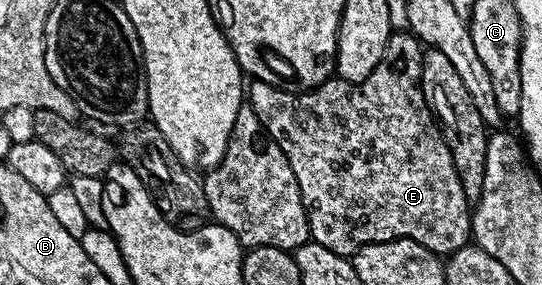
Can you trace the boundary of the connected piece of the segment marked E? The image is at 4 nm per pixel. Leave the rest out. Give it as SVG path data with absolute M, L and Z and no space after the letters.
M395 32L387 41L385 56L381 60L381 64L377 64L377 68L373 68L373 72L364 82L346 82L344 78L332 76L315 89L302 92L258 80L250 83L252 86L249 105L253 108L253 112L257 112L261 124L267 129L271 139L279 145L281 152L285 152L285 156L289 160L289 168L293 168L293 176L297 176L297 184L303 197L303 206L307 210L307 223L311 229L310 241L329 248L329 252L354 256L362 246L367 246L370 242L388 242L398 238L408 238L425 248L429 248L434 254L449 256L455 250L461 249L472 241L472 207L461 188L461 180L457 176L453 156L443 139L443 131L439 123L435 121L435 115L431 113L423 95L421 72L423 71L424 53L424 47L414 34Z

